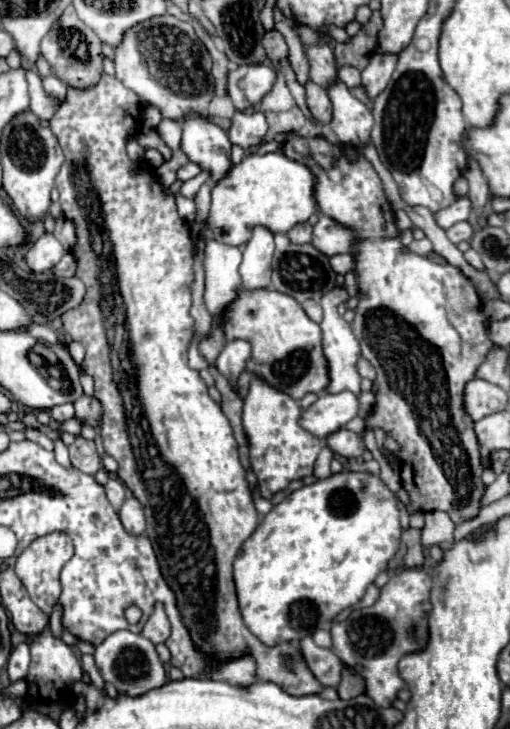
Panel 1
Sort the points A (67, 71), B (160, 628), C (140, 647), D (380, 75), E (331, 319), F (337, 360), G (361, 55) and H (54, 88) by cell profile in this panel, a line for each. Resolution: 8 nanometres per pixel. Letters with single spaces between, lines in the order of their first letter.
A
B
C
D
E F
G
H

